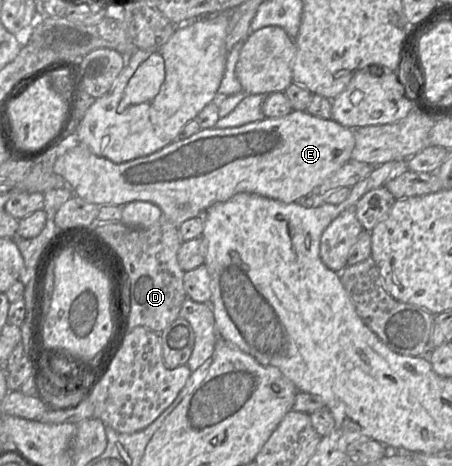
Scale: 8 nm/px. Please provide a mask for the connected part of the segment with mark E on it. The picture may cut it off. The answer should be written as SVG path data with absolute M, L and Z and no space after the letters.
M292 110L280 118L265 117L238 127L205 128L185 139L176 139L159 151L124 163L114 163L96 156L84 145L77 145L55 161L53 171L62 176L73 195L97 204L125 205L132 201L148 201L160 207L176 227L186 220L203 215L218 202L224 202L238 193L253 193L284 203L298 201L310 195L330 175L351 160L355 146L353 129L335 120L322 119L306 110Z

